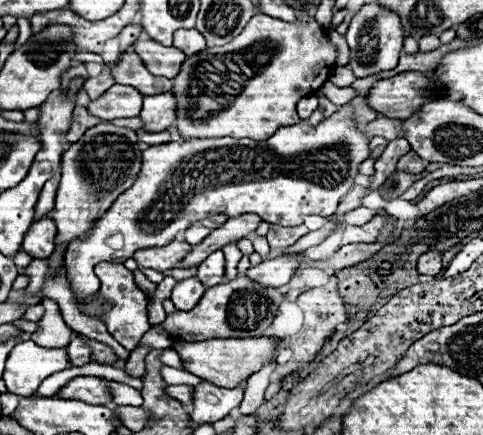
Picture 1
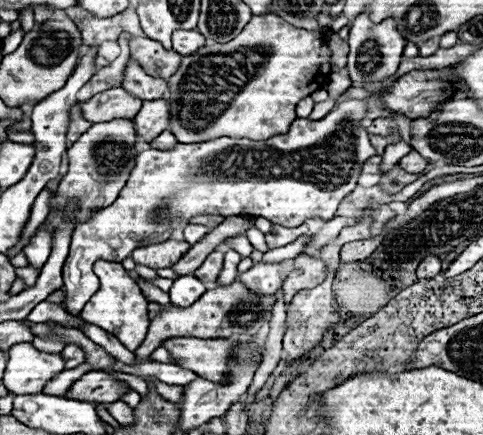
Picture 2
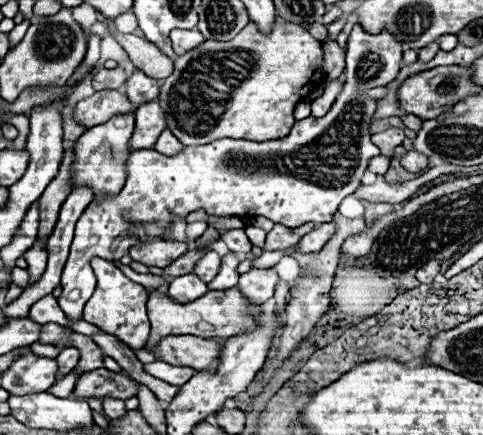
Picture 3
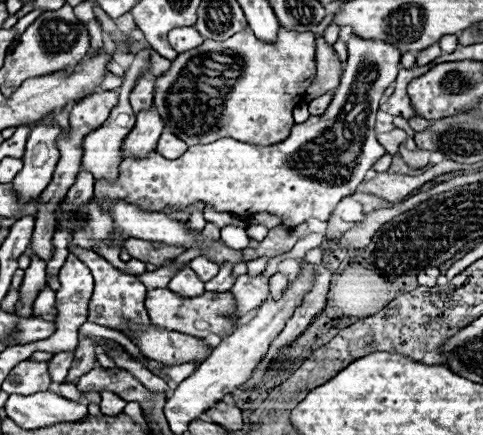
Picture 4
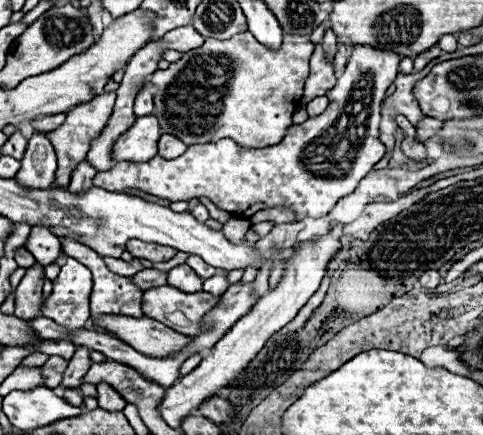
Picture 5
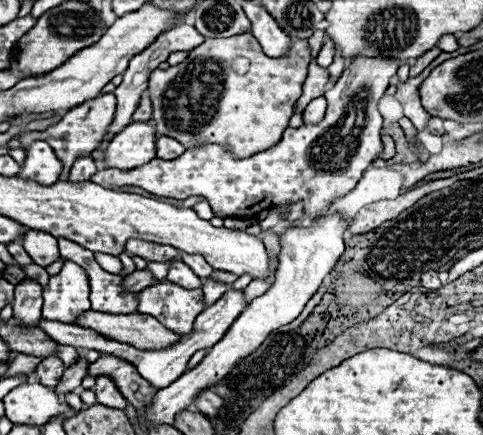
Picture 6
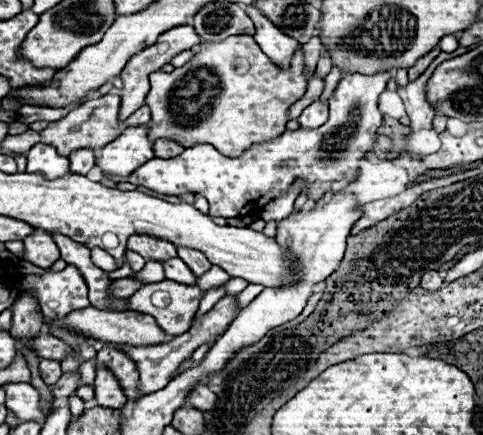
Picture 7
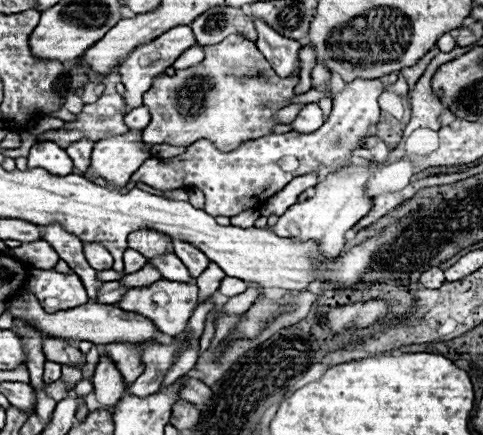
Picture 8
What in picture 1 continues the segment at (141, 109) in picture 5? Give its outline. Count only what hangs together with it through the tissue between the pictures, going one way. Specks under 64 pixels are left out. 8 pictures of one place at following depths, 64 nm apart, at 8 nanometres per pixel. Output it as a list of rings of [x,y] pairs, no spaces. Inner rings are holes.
[[[134,52],[120,54],[120,64],[114,68],[114,80],[124,86],[136,88],[142,96],[156,96],[172,88],[172,80],[152,76]]]

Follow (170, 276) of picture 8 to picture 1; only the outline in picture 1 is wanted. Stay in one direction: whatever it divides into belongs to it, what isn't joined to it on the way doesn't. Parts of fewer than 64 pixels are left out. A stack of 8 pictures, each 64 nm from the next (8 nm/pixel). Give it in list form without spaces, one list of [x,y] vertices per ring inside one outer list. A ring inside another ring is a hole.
[[[184,278],[180,280],[174,290],[172,290],[172,302],[176,308],[194,308],[196,300],[200,300],[200,296],[206,292],[206,286],[196,280],[196,278]]]

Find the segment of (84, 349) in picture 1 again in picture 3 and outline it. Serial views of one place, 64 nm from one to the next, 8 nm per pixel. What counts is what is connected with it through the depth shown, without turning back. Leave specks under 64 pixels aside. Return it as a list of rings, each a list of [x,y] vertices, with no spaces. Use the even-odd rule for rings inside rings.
[[[62,348],[60,354],[56,356],[56,364],[58,364],[58,372],[56,372],[56,380],[60,380],[62,376],[66,376],[74,366],[76,366],[76,360],[78,360],[78,350],[76,348]]]

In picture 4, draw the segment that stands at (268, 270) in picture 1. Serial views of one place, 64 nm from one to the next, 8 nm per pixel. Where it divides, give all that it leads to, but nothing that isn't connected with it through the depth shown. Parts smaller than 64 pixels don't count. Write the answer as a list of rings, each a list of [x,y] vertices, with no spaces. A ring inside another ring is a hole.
[[[240,276],[234,286],[230,288],[230,294],[234,296],[236,302],[236,312],[230,316],[232,320],[248,314],[250,310],[258,308],[266,298],[268,298],[268,278],[264,276]]]

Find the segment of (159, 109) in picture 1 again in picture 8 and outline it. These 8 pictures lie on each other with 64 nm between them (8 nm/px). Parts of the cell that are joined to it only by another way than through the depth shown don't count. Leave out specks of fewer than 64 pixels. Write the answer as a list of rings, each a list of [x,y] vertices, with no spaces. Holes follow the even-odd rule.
[[[132,130],[128,134],[96,142],[90,158],[90,168],[84,176],[92,178],[96,174],[116,188],[126,186],[136,168],[140,168],[140,164],[150,158],[150,152],[144,152],[142,144],[144,142],[140,140],[140,132]]]

